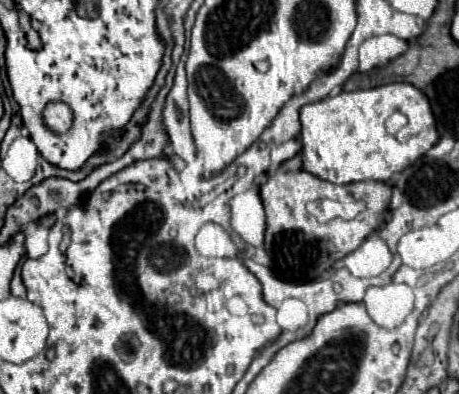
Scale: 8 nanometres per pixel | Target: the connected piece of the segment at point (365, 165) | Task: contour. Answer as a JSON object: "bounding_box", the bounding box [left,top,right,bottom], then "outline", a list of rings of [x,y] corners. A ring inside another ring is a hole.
{"bounding_box":[299,83,439,183],"outline":[[[387,83],[375,89],[365,89],[365,91],[359,89],[351,93],[343,91],[337,97],[327,97],[323,101],[309,103],[301,109],[301,125],[303,129],[301,129],[299,141],[303,149],[299,155],[303,157],[305,169],[315,177],[331,183],[355,183],[365,179],[389,181],[395,173],[413,165],[421,155],[425,155],[439,141],[439,131],[437,131],[437,123],[435,123],[435,115],[429,105],[429,99],[423,91],[419,91],[411,83]],[[395,111],[403,113],[407,123],[397,133],[391,135],[387,131],[387,119]]]}

